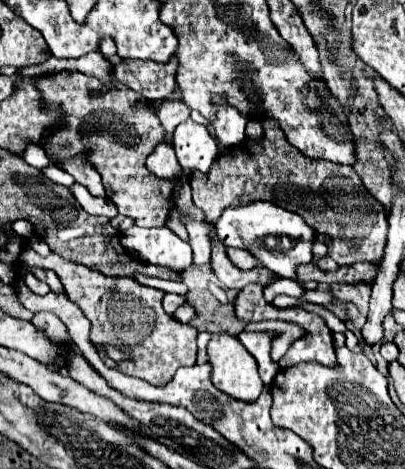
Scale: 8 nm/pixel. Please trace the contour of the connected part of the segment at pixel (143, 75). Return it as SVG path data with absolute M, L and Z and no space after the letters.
M121 59L115 67L115 77L123 85L139 91L149 101L167 99L177 91L177 59L157 63L157 61L141 61L141 59Z

